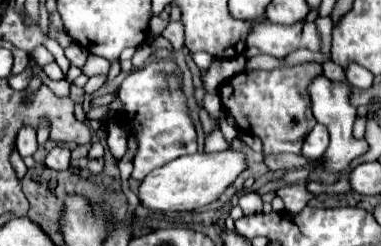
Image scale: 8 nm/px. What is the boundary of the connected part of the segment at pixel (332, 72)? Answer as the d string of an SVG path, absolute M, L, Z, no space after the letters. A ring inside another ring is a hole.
M325 61L322 64L323 73L327 75L327 79L331 81L339 81L339 83L347 83L347 77L345 77L345 71L339 69L339 65L331 63L331 61Z

